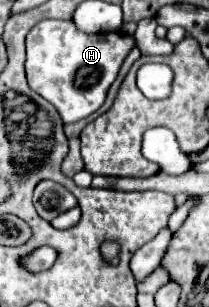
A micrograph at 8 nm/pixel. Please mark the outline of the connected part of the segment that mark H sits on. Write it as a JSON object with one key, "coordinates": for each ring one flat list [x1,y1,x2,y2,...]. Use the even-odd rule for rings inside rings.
{"coordinates":[[40,21,26,37,28,85,58,109,64,123,84,119,104,103,120,65,134,45,134,35,122,31,86,35,76,29,74,21]]}

